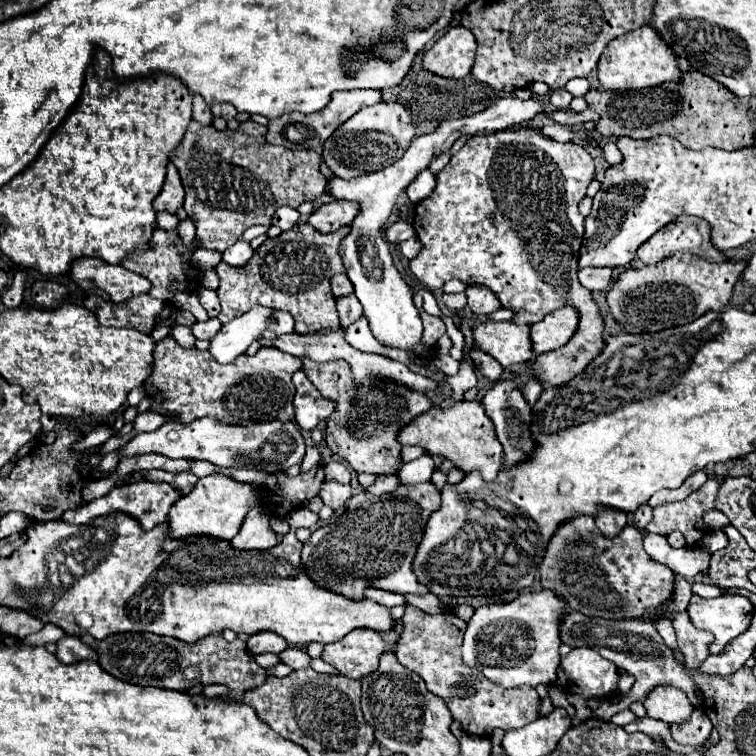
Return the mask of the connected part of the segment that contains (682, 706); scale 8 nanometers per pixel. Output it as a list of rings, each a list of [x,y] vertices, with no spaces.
[[[656,686],[644,700],[644,706],[650,718],[662,720],[668,724],[688,722],[694,710],[688,696],[674,686]]]

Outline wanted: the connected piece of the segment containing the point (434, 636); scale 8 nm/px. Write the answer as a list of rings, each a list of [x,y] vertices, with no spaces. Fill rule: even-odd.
[[[408,606],[406,614],[402,616],[402,624],[404,632],[396,648],[398,662],[416,672],[426,682],[428,690],[446,702],[452,718],[462,724],[464,732],[490,736],[494,728],[514,730],[538,718],[538,694],[532,686],[502,688],[484,678],[480,670],[462,662],[462,634],[466,630],[466,622],[456,614],[444,612],[430,616]]]

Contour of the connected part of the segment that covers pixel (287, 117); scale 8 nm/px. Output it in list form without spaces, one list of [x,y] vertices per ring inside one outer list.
[[[348,90],[348,92],[340,92],[340,94],[332,94],[330,104],[316,112],[316,114],[300,114],[300,112],[290,112],[284,114],[280,118],[274,118],[268,122],[268,134],[266,134],[266,142],[268,144],[278,144],[278,146],[288,146],[290,150],[302,150],[302,148],[310,148],[318,154],[322,154],[322,146],[324,142],[330,138],[330,134],[344,124],[352,114],[356,114],[360,108],[364,106],[372,106],[376,102],[382,102],[380,92],[376,90]]]

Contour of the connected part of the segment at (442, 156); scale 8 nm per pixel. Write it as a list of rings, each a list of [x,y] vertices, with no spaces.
[[[446,150],[446,152],[440,152],[440,154],[436,154],[434,156],[434,160],[430,162],[430,170],[432,170],[432,174],[438,174],[438,170],[442,170],[446,164],[448,164],[448,160],[450,160],[450,150]]]

